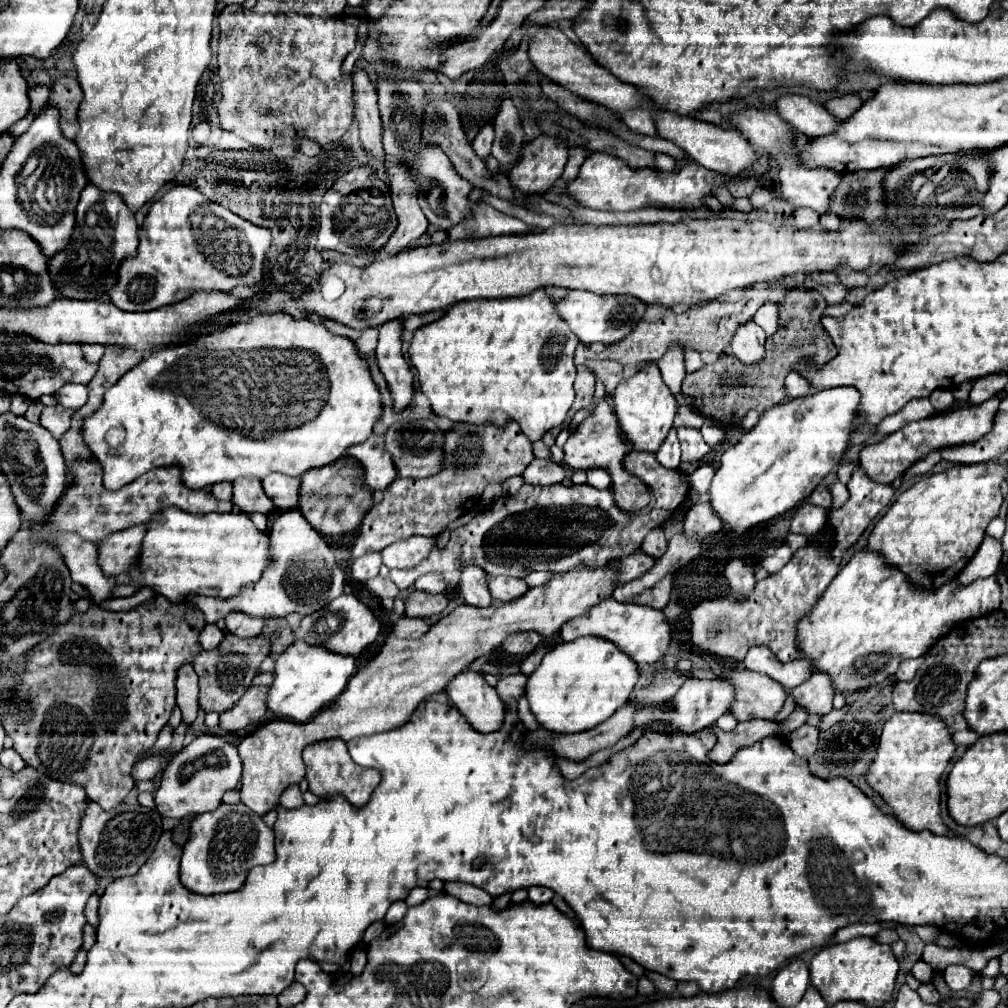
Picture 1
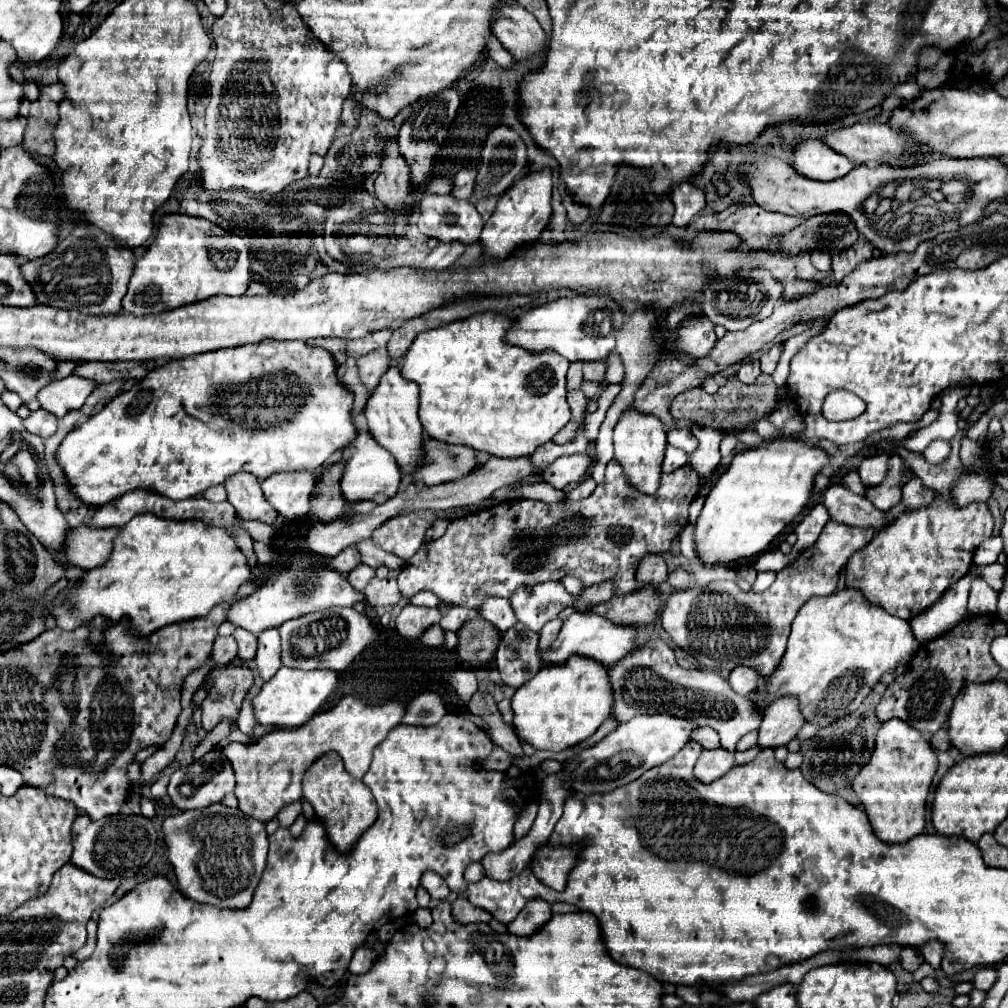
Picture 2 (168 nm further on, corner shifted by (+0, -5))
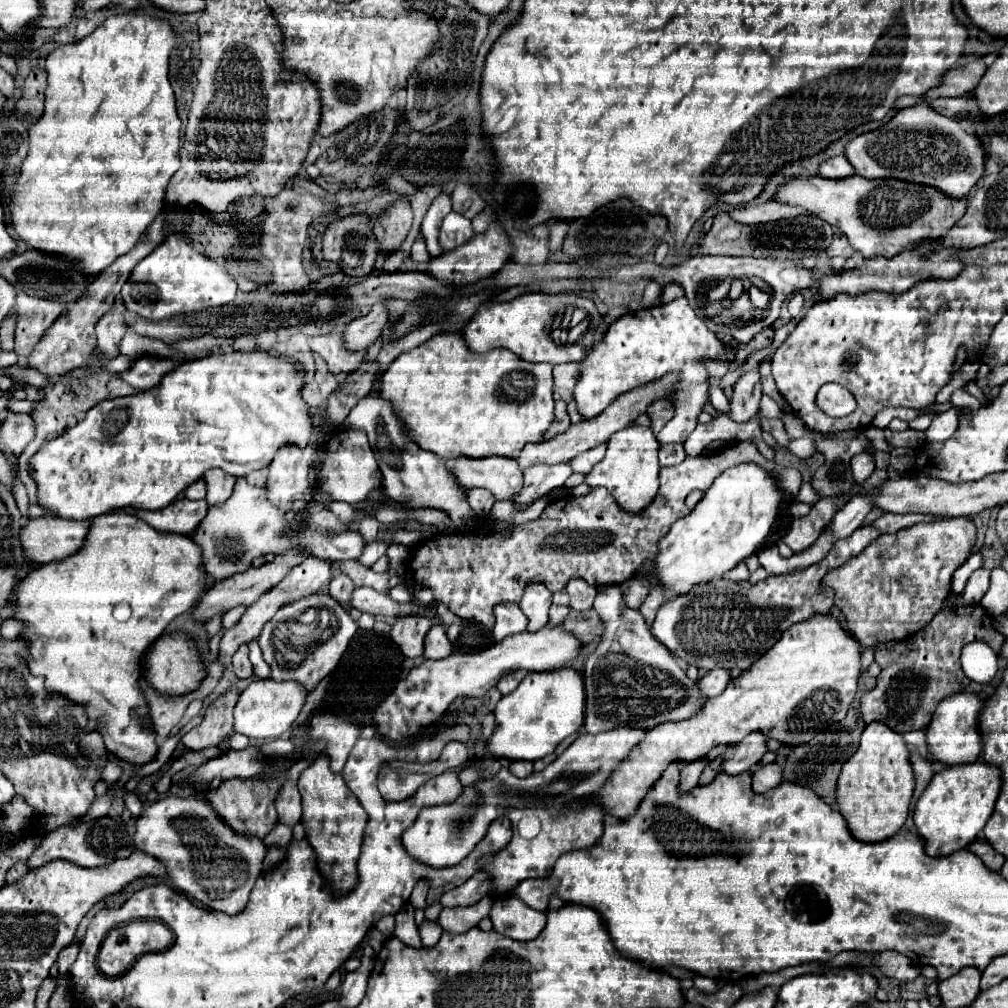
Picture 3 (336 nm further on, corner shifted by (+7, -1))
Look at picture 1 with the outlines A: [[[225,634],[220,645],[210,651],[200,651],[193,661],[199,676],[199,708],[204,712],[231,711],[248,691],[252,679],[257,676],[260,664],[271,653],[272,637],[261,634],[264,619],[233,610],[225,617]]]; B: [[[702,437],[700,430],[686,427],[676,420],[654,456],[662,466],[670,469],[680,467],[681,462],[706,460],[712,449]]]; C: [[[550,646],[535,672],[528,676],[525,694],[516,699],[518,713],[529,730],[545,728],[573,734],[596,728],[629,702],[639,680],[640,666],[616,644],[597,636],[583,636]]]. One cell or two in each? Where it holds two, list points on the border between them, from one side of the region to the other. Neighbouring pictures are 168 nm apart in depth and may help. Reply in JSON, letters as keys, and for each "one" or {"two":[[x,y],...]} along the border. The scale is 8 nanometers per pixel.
{"A":{"two":[[225,631],[233,632],[239,637],[252,637],[260,634]]},"B":{"two":[[674,425],[680,446],[680,459],[682,461]]},"C":{"two":[[526,694],[529,709],[540,726]]}}

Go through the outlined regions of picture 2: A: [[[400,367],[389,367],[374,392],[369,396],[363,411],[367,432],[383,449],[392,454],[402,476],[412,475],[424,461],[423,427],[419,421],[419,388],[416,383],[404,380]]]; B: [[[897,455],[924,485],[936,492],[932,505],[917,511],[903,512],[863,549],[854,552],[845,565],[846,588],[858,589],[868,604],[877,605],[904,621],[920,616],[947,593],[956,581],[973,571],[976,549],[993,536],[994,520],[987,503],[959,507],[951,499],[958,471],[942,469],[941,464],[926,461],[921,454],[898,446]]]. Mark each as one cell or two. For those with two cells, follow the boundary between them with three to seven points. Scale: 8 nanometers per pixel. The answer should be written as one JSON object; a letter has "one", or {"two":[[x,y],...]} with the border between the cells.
{"A":"one","B":"one"}

